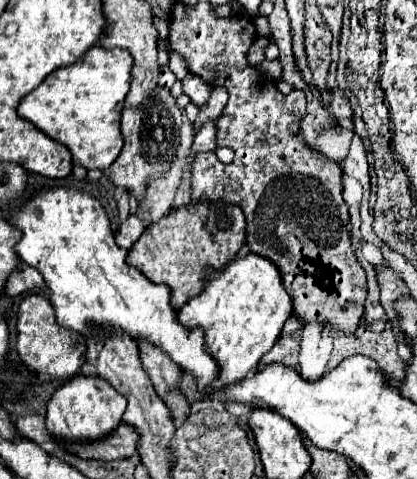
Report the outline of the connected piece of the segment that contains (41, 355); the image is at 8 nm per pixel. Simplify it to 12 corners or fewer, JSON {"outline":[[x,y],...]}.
{"outline":[[44,296],[20,302],[16,348],[44,382],[86,362],[86,338],[58,326]]}

